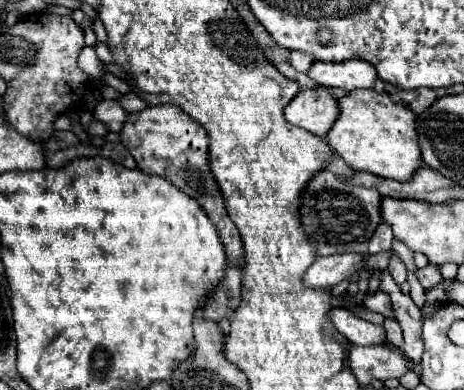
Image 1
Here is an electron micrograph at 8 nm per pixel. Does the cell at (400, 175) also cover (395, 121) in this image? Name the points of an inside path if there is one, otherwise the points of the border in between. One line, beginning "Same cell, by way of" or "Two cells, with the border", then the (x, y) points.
Same cell, by way of (397, 173)

